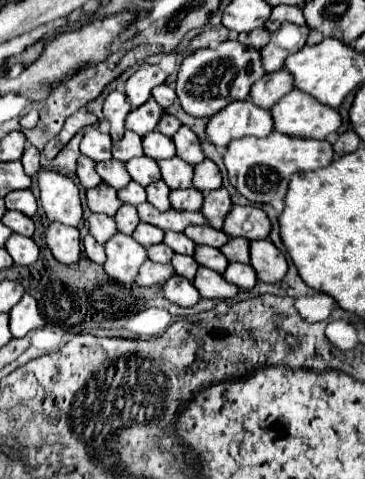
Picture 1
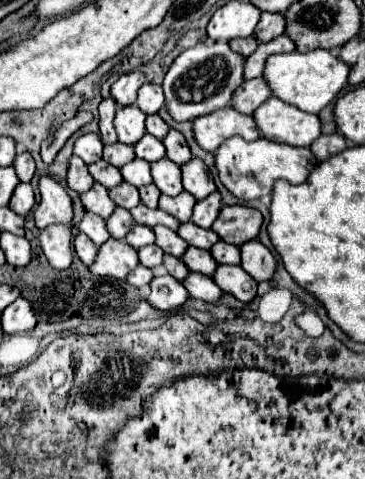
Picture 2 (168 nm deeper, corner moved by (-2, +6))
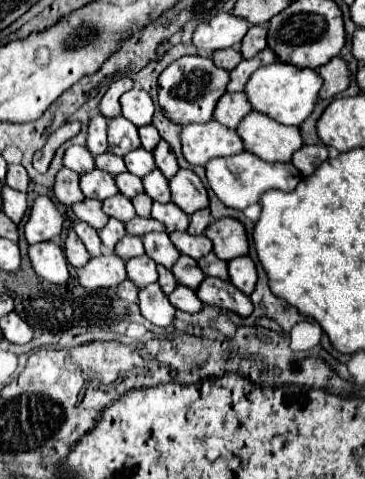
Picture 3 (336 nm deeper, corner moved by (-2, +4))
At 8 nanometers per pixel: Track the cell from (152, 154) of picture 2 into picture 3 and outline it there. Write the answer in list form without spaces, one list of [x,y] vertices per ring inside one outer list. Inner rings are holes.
[[[139,147],[139,149],[131,151],[131,153],[127,153],[127,155],[123,157],[123,161],[125,161],[127,171],[133,173],[133,175],[137,175],[137,177],[145,177],[147,173],[151,173],[151,171],[155,169],[153,153],[145,151],[143,147]]]

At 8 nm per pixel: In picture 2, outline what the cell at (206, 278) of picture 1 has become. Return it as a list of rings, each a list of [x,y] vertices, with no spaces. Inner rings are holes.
[[[189,273],[183,285],[189,291],[189,297],[203,299],[207,303],[215,303],[223,295],[219,285],[215,285],[213,277],[203,277],[203,273]]]

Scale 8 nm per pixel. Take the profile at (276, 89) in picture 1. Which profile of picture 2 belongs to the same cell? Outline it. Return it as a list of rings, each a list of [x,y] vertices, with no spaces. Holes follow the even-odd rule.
[[[259,77],[259,79],[243,81],[243,85],[233,93],[231,105],[241,113],[251,115],[269,97],[271,97],[271,89],[267,89],[267,83],[263,81],[263,77]]]

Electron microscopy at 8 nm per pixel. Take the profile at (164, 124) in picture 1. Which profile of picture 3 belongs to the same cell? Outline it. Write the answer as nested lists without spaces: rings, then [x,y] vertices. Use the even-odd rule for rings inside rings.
[[[145,125],[145,127],[139,127],[139,139],[141,139],[141,145],[147,151],[153,151],[161,137],[159,137],[159,131],[153,125]]]

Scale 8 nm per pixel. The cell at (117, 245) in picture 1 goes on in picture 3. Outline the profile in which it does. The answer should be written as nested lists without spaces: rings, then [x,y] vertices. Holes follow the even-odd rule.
[[[115,253],[93,257],[87,261],[87,265],[77,269],[77,279],[89,291],[117,287],[121,281],[127,279],[125,261],[119,259]]]

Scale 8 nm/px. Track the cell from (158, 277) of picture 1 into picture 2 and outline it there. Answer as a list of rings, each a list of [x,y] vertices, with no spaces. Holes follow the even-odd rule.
[[[139,265],[137,269],[133,269],[127,275],[127,283],[129,285],[135,285],[135,287],[143,287],[143,285],[149,285],[151,283],[151,277],[153,277],[153,269],[147,269],[147,267]]]

